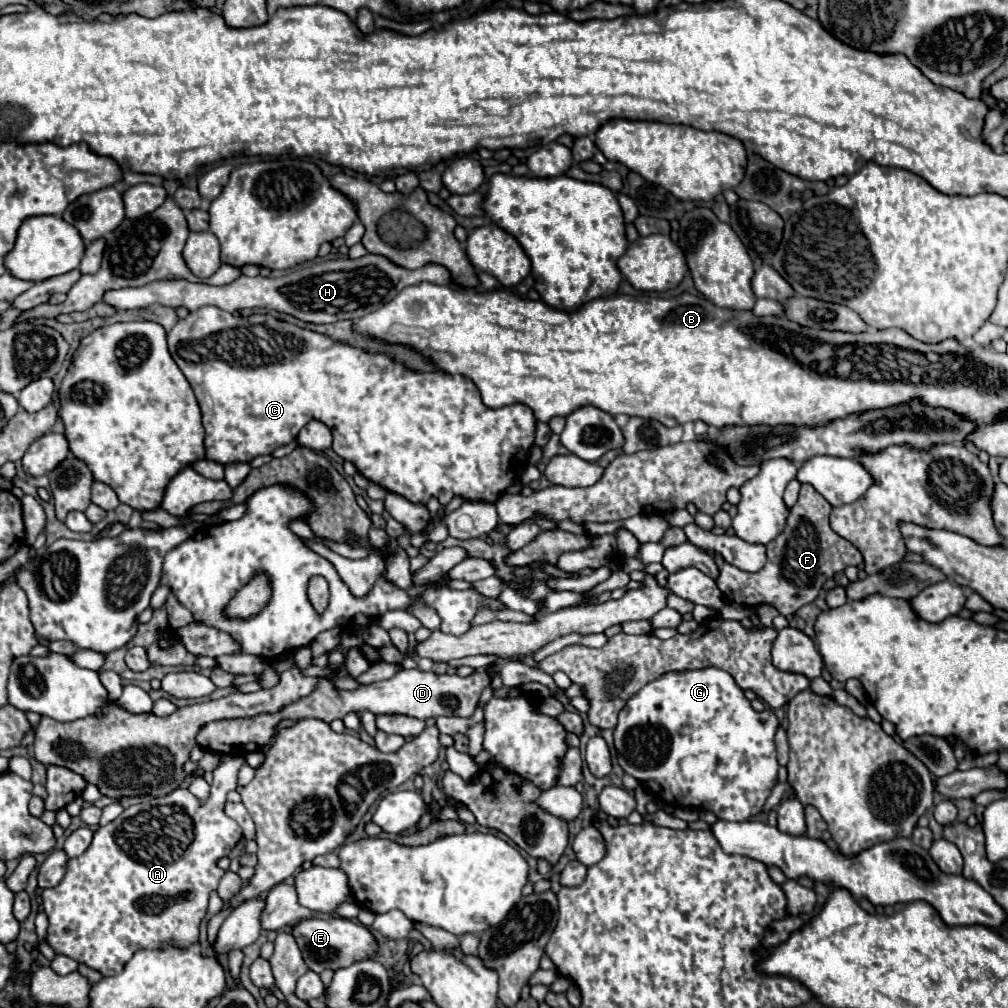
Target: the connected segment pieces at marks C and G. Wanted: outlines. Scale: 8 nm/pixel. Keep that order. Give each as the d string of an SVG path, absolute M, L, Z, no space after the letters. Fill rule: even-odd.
M206 306L200 310L190 312L186 318L178 320L178 324L168 332L168 348L170 354L174 358L174 362L178 364L178 368L182 370L182 374L186 376L186 380L190 382L196 400L200 404L202 410L202 426L204 426L204 448L206 448L206 458L220 462L220 464L230 464L230 462L252 462L256 456L264 456L264 454L272 454L276 448L290 444L298 432L310 422L310 420L320 420L322 424L326 424L332 430L334 436L334 444L332 450L342 458L348 460L356 466L356 470L368 478L370 482L382 486L388 492L400 494L406 500L414 502L414 504L428 504L428 498L436 498L442 506L448 504L454 496L460 496L462 500L470 500L470 502L490 502L496 504L498 498L514 484L520 480L526 462L528 462L528 452L534 446L534 432L536 432L536 418L534 412L524 406L524 404L510 404L510 406L502 406L502 408L488 408L482 398L480 392L476 388L476 384L466 378L466 376L452 376L448 372L418 372L418 370L408 370L404 364L396 362L392 356L382 354L382 352L366 352L364 348L358 346L350 346L346 342L340 340L332 340L326 334L318 334L300 326L294 326L290 322L278 320L270 314L250 314L248 318L244 316L232 316L228 312L222 312L220 308L214 306Z
M704 668L666 674L634 694L620 712L618 726L614 728L614 746L622 770L634 776L656 800L670 806L708 810L728 822L746 822L762 810L772 786L778 780L774 746L776 730L776 714L772 710L756 712L728 672ZM686 722L692 726L690 736L682 736L678 732Z

